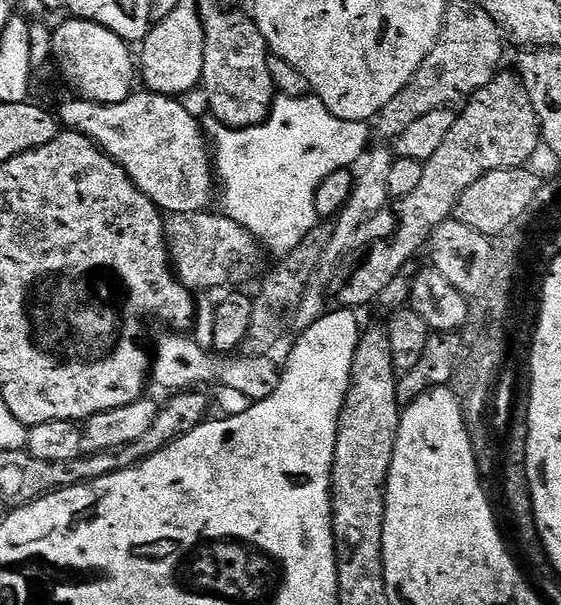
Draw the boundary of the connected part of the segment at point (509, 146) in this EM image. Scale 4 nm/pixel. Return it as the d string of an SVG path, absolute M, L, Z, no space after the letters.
M506 70L500 71L481 90L477 90L475 95L470 97L462 105L463 113L460 111L453 122L453 130L445 137L445 142L441 142L441 147L433 158L429 158L423 165L424 174L421 182L418 183L417 190L408 196L400 199L395 205L395 216L399 221L395 224L395 237L386 244L379 240L367 252L367 257L363 260L363 265L352 274L347 280L347 285L339 292L338 303L348 310L360 310L366 304L374 305L381 294L381 290L393 281L393 278L402 273L407 267L406 264L418 254L419 251L428 247L431 234L437 226L441 226L445 221L452 219L458 200L462 192L467 187L472 186L485 174L490 171L501 170L502 168L521 168L528 163L527 159L541 148L541 125L539 116L533 110L533 102L529 98L526 88L518 75L511 76Z

